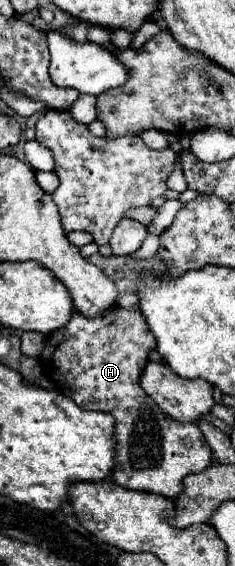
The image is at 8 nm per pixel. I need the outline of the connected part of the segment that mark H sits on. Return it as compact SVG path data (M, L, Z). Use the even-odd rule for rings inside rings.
M115 308L105 316L85 318L75 312L69 324L51 334L47 338L47 346L41 354L41 364L47 376L57 384L57 388L71 396L75 404L83 410L99 410L115 416L115 436L117 436L117 466L113 472L113 480L129 490L153 492L165 498L177 498L183 492L183 478L191 472L203 472L213 464L213 452L205 442L197 424L181 424L169 418L141 388L139 378L149 362L149 352L155 350L155 336L143 320L141 312L133 312L127 308Z

